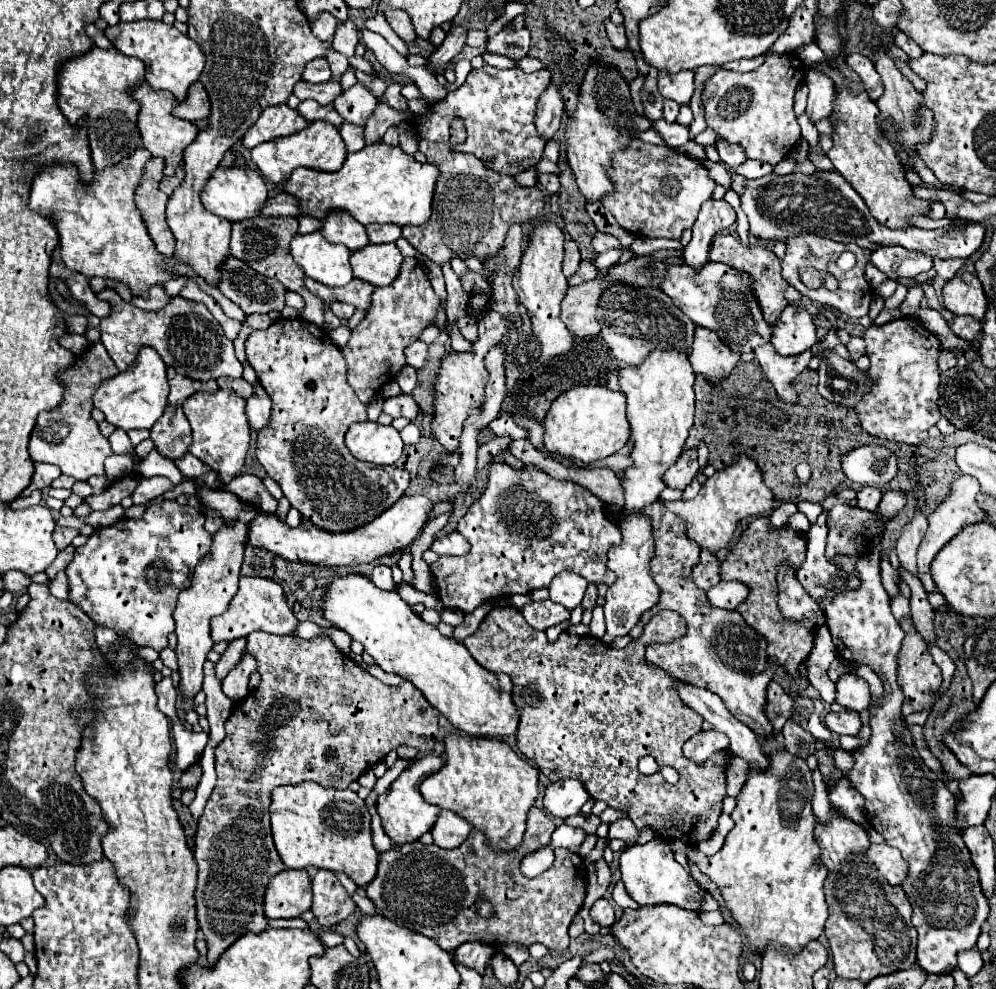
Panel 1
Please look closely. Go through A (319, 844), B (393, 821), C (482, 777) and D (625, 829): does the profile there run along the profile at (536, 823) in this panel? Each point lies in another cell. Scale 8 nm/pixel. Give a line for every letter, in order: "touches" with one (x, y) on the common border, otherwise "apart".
A: touches (376, 872)
B: touches (406, 843)
C: touches (502, 849)
D: apart

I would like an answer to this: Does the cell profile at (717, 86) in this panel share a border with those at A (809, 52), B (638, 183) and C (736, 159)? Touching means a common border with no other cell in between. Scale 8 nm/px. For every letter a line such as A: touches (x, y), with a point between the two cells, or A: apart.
A: touches (802, 61)
B: apart
C: touches (737, 144)

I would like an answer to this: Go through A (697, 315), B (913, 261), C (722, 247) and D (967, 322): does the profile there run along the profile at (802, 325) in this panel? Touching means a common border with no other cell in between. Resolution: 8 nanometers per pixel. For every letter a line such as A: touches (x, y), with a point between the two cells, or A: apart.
A: touches (771, 333)
B: apart
C: touches (781, 312)
D: apart

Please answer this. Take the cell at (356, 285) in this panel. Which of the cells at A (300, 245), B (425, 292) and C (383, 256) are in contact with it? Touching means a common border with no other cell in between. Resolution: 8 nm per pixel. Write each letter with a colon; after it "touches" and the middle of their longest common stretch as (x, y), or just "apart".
A: touches (329, 285)
B: touches (370, 299)
C: touches (365, 281)

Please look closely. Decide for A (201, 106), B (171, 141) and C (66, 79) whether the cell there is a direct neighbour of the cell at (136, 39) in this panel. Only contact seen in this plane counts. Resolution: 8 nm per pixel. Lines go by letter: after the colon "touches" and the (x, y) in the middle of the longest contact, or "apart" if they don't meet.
A: touches (188, 91)
B: touches (163, 90)
C: touches (135, 57)

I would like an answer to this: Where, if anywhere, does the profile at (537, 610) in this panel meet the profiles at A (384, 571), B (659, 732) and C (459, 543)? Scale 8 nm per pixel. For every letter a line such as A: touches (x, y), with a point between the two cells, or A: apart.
A: apart
B: touches (530, 623)
C: apart

